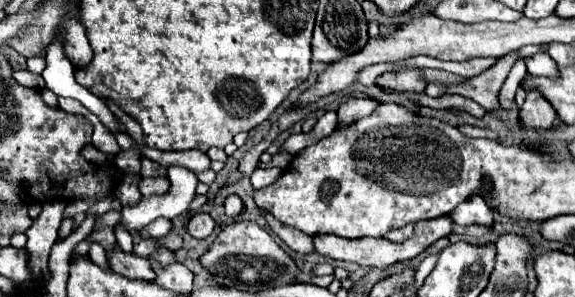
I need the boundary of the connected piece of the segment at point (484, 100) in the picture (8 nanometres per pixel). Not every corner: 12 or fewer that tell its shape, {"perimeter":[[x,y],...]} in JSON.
{"perimeter":[[510,52],[496,66],[458,86],[432,82],[432,98],[460,94],[486,112],[498,110],[498,90],[516,62]]}

